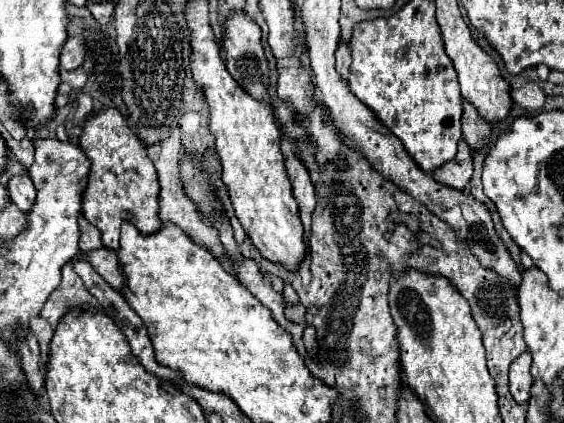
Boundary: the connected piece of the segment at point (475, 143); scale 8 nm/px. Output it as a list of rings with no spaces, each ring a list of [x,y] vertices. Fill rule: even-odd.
[[[465,102],[465,112],[463,112],[463,138],[467,140],[473,152],[483,150],[483,146],[491,138],[491,128],[477,116],[477,110],[469,102]]]

